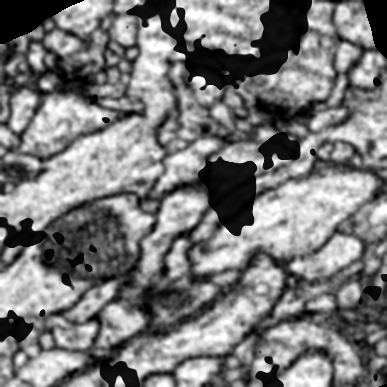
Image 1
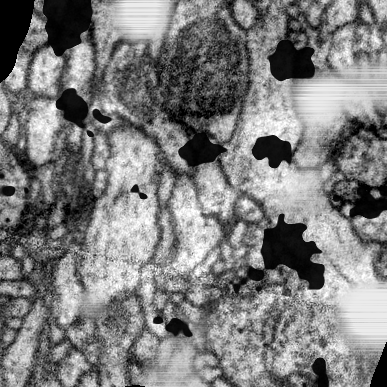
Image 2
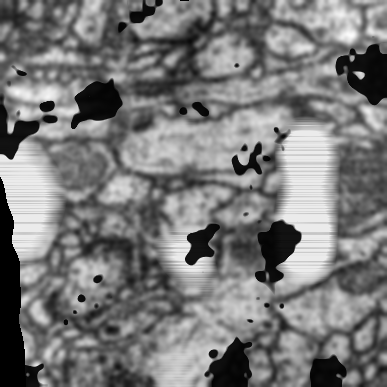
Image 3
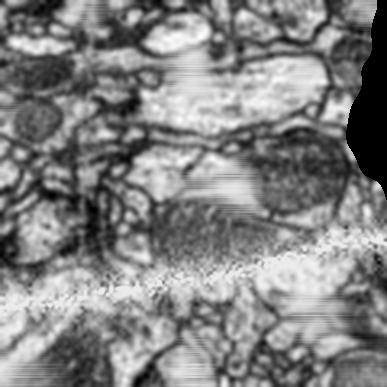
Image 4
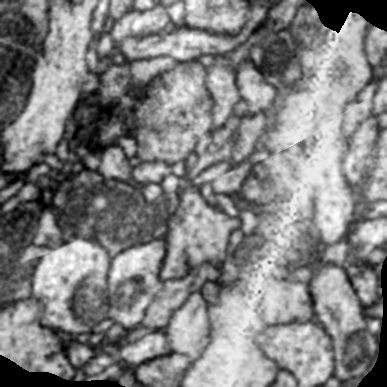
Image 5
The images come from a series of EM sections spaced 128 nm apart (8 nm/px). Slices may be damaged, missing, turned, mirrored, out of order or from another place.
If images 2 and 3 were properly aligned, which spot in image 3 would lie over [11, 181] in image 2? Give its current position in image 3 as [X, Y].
[178, 29]

